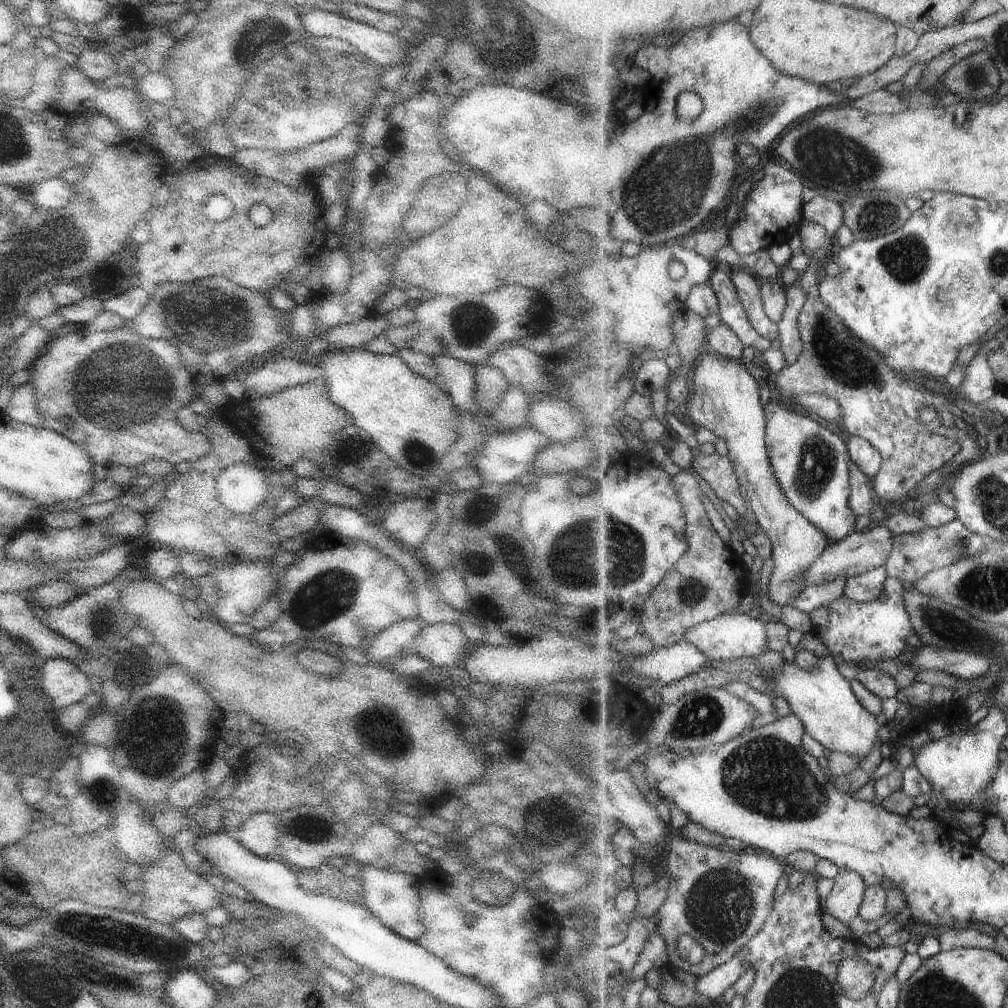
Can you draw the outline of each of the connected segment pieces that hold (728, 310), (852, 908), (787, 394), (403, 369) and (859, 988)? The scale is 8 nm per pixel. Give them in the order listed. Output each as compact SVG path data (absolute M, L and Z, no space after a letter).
M715 267L710 280L720 298L720 310L723 322L732 326L736 334L742 338L746 348L764 353L772 348L772 339L762 336L752 324L744 303L742 302L738 287L732 278L728 267Z
M842 871L836 878L832 894L824 902L824 911L850 924L860 914L868 887L863 874L856 871Z
M816 196L814 200L805 203L804 218L822 224L832 241L828 246L822 246L813 254L811 263L802 273L801 283L807 294L799 325L804 340L804 352L800 360L789 364L776 380L776 387L780 390L783 401L791 402L800 393L822 393L836 398L842 408L842 426L853 437L870 440L881 450L884 456L882 470L875 476L874 494L880 498L883 511L897 508L906 503L916 493L932 473L943 469L959 456L962 444L958 440L946 435L932 432L920 420L922 406L934 406L942 414L942 422L948 427L956 426L957 416L954 411L955 401L947 394L939 394L920 388L912 381L906 382L898 376L880 350L875 346L860 340L831 306L821 297L820 283L824 273L824 266L831 260L836 250L836 234L845 224L845 205L834 202L830 198Z
M324 345L320 348L322 352L324 348L324 353L322 362L320 366L322 367L322 374L326 377L326 382L328 382L328 394L332 402L335 402L340 408L343 408L354 420L354 423L360 428L363 428L370 436L373 438L374 442L379 446L380 450L383 450L388 456L396 461L396 464L400 468L416 474L424 478L426 475L433 473L442 464L442 459L444 455L450 450L450 447L456 442L459 437L459 432L461 429L461 420L459 417L459 411L454 406L452 400L447 391L443 391L435 382L424 378L424 375L418 374L412 370L411 366L408 366L400 357L390 354L375 354L367 350L366 347L361 348L344 348L341 350L330 349Z
M867 957L848 958L840 966L838 982L850 998L860 1000L874 990L878 982L877 970Z

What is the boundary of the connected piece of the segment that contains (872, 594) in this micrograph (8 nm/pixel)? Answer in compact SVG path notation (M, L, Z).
M885 566L852 576L847 579L844 594L858 602L876 600L882 596L882 592L886 589L885 583L889 577Z

